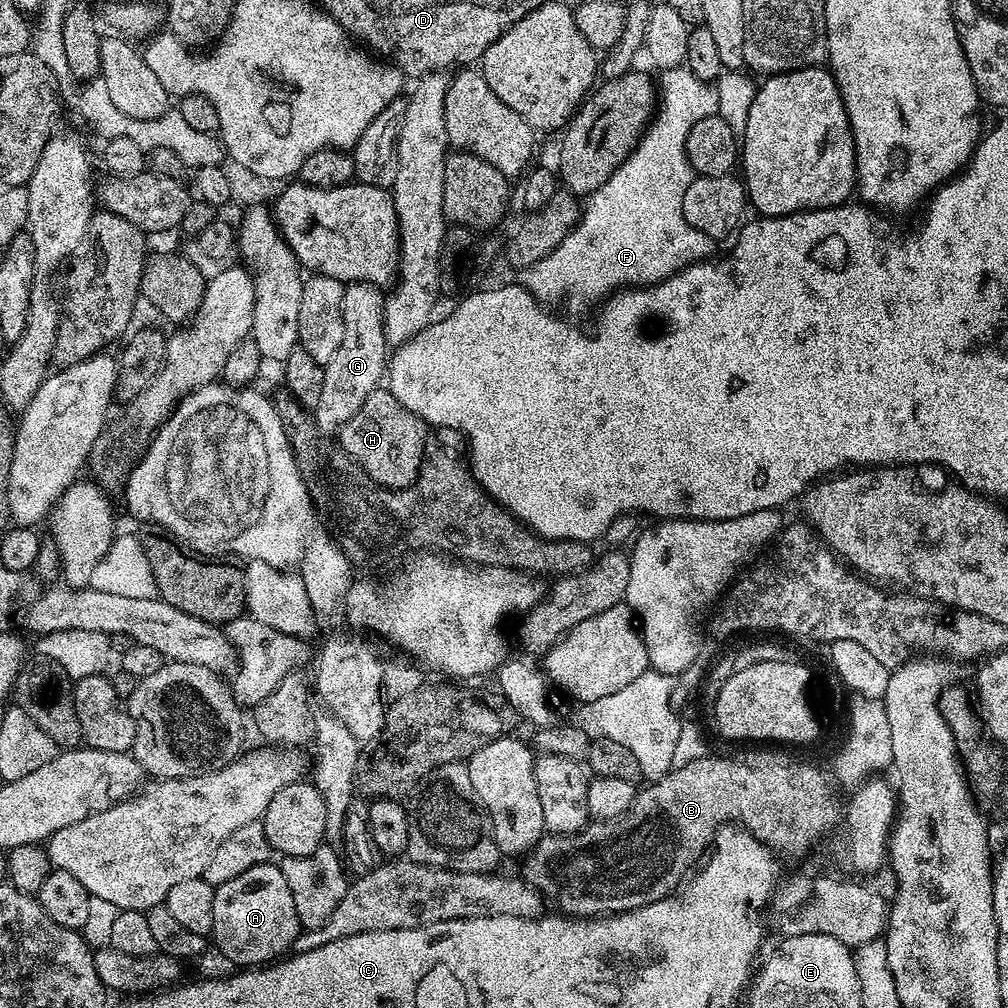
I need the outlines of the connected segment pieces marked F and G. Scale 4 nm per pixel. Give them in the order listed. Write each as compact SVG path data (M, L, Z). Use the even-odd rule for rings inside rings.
M687 66L663 69L659 76L658 111L640 143L609 180L583 201L579 220L561 244L519 273L519 283L541 304L556 306L552 304L568 299L595 305L625 286L665 280L718 248L717 241L694 230L682 214L682 194L694 179L684 153L686 138L694 122L717 115L718 94Z
M354 283L343 292L346 331L334 358L324 367L321 397L312 417L321 432L335 433L358 412L366 398L381 385L387 371L388 343L384 330L385 293L379 285Z

